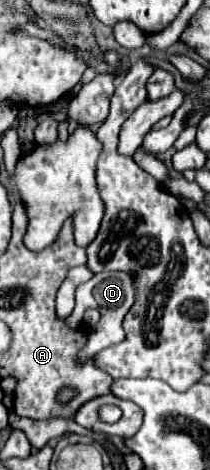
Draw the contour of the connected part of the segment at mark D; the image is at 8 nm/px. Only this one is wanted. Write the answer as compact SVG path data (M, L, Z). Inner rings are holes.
M101 272L101 274L95 274L89 282L83 282L77 286L75 292L75 308L71 315L66 318L66 324L70 328L80 326L85 310L89 308L95 308L101 312L101 320L95 324L95 328L89 332L89 338L87 338L87 344L85 348L79 352L77 360L79 362L87 362L91 356L95 356L99 350L111 346L111 344L117 344L125 338L125 332L123 332L123 318L125 314L129 312L129 308L133 306L135 302L135 292L133 292L133 278L125 272Z

